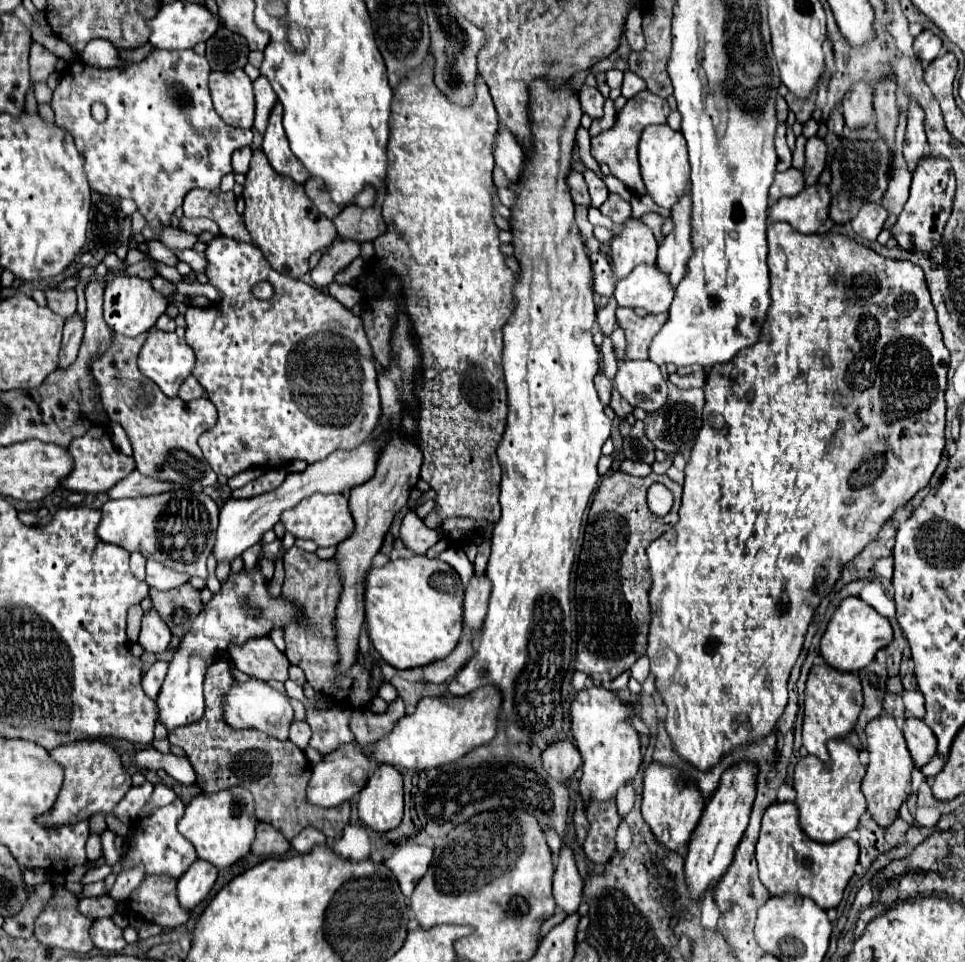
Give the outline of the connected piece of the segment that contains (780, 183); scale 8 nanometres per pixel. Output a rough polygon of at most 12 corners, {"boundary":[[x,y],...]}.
{"boundary":[[791,167],[775,175],[769,199],[795,197],[805,187],[803,173]]}

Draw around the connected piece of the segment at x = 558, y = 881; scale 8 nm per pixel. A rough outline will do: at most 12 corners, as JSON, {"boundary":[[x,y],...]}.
{"boundary":[[561,847],[553,897],[565,915],[581,905],[583,879],[573,851]]}

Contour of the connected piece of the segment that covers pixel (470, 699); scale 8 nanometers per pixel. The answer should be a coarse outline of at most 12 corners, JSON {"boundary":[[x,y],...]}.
{"boundary":[[501,693],[423,697],[373,743],[401,773],[443,767],[495,737]]}

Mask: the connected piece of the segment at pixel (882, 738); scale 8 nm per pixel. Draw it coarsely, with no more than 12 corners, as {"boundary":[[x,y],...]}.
{"boundary":[[889,713],[865,727],[861,789],[881,827],[911,793],[915,765]]}

